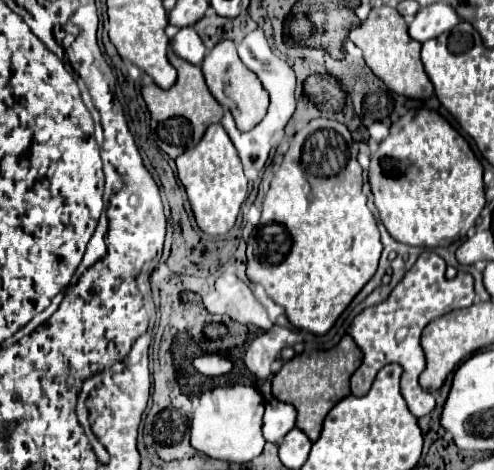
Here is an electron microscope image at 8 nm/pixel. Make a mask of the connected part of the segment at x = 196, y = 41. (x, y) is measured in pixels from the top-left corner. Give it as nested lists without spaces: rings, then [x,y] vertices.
[[[182,27],[170,41],[170,47],[174,49],[174,53],[178,53],[178,57],[182,57],[184,61],[188,61],[192,65],[200,65],[204,59],[204,53],[206,53],[194,27]]]

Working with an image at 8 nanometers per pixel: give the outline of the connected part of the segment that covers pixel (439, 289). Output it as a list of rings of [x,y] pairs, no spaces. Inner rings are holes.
[[[424,251],[418,257],[418,261],[414,263],[414,267],[404,275],[404,279],[392,289],[392,293],[388,295],[386,301],[372,305],[372,307],[366,307],[362,313],[358,313],[354,317],[348,333],[364,351],[364,361],[350,377],[352,395],[358,395],[358,397],[366,395],[376,373],[386,363],[398,363],[404,369],[402,395],[406,399],[410,413],[414,417],[424,417],[426,413],[430,413],[434,409],[434,395],[422,391],[418,385],[418,375],[422,373],[422,369],[426,365],[424,351],[420,347],[420,333],[430,321],[454,311],[454,309],[470,307],[474,303],[474,297],[476,297],[474,295],[474,279],[470,273],[458,271],[458,275],[454,279],[446,279],[444,271],[446,271],[444,259],[432,251]],[[402,327],[406,327],[406,335],[402,339],[398,339],[396,333]]]

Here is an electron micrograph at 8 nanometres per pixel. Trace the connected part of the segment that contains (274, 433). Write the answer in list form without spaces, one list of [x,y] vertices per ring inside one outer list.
[[[268,399],[266,401],[266,413],[264,413],[264,425],[262,433],[264,439],[270,443],[280,443],[284,435],[294,429],[296,423],[296,409],[288,403],[282,403],[278,399]]]

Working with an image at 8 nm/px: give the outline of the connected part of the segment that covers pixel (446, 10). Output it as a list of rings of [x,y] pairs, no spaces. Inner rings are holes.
[[[434,3],[430,7],[422,7],[416,17],[414,23],[410,23],[408,33],[412,39],[424,43],[428,39],[434,39],[438,35],[442,35],[444,31],[450,31],[454,25],[458,25],[460,17],[454,13],[454,9],[448,3]]]

